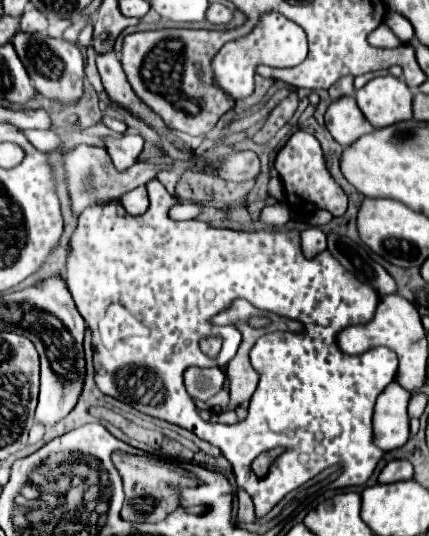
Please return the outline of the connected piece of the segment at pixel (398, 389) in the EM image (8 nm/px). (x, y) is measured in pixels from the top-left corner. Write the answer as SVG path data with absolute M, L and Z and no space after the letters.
M396 380L390 382L376 400L374 408L374 444L380 450L394 450L408 441L408 400L410 392Z

